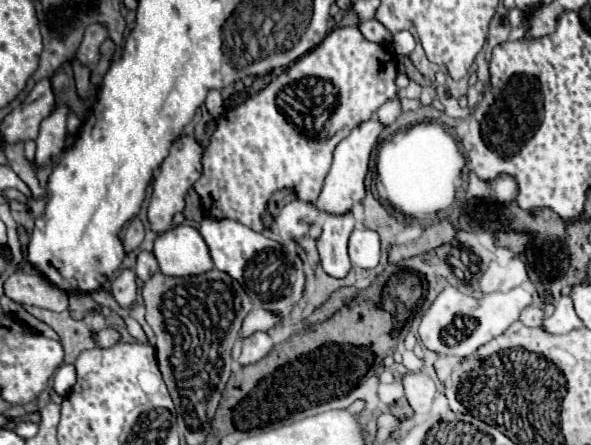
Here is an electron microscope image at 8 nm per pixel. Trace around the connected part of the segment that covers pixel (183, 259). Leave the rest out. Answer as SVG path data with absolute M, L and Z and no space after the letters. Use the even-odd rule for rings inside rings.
M174 226L154 242L154 256L166 276L196 276L214 268L208 246L194 226Z

